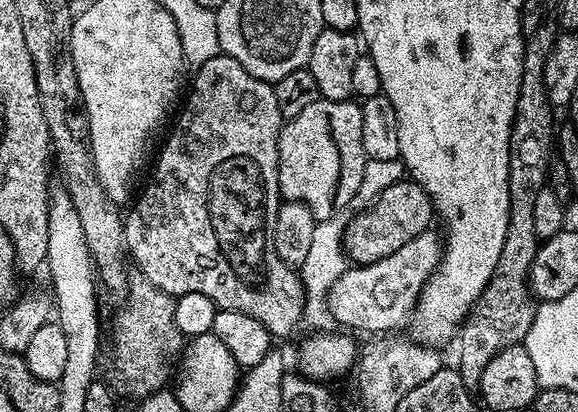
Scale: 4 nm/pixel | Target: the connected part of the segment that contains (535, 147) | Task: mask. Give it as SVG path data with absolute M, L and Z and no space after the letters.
M546 22L535 35L525 42L523 78L519 86L517 109L511 130L509 143L509 222L507 238L503 240L503 250L499 253L499 262L495 265L495 274L491 282L483 286L483 294L471 306L464 324L459 329L457 360L455 367L461 373L463 382L471 389L480 385L487 366L507 346L522 343L535 322L538 301L529 289L531 266L539 241L535 234L535 201L547 186L549 179L549 162L555 156L555 127L553 115L555 109L549 103L549 95L543 78L543 66L547 66L547 54L551 54L553 44L559 35L556 23Z

